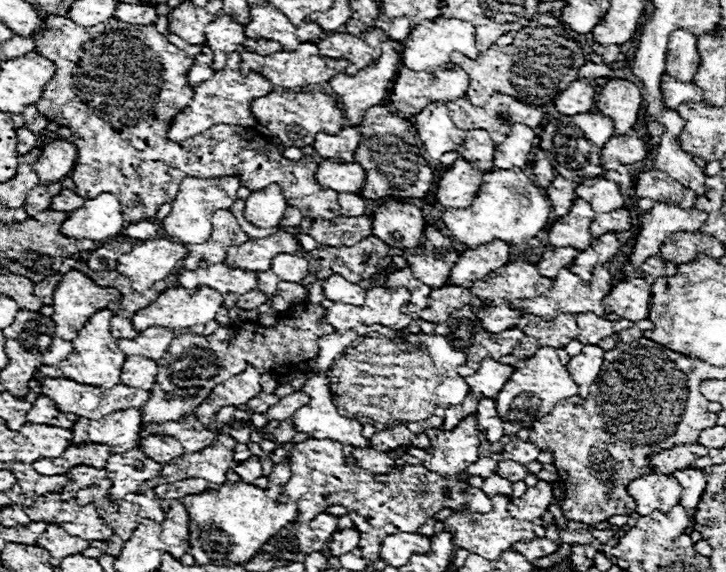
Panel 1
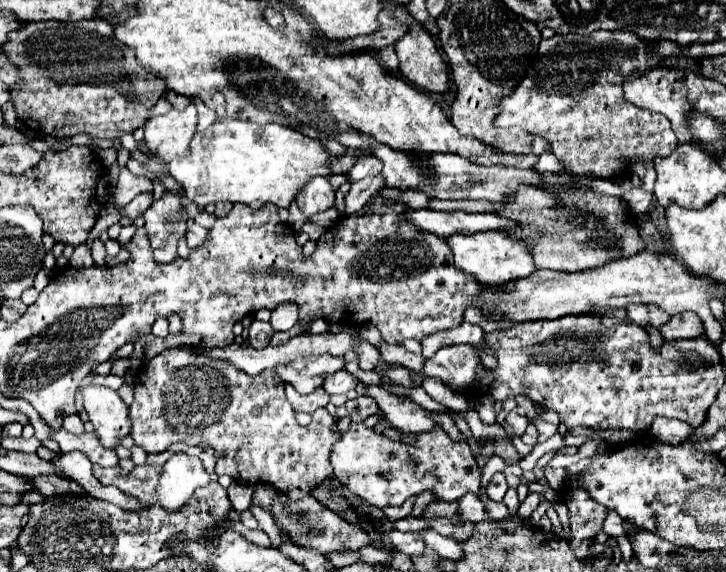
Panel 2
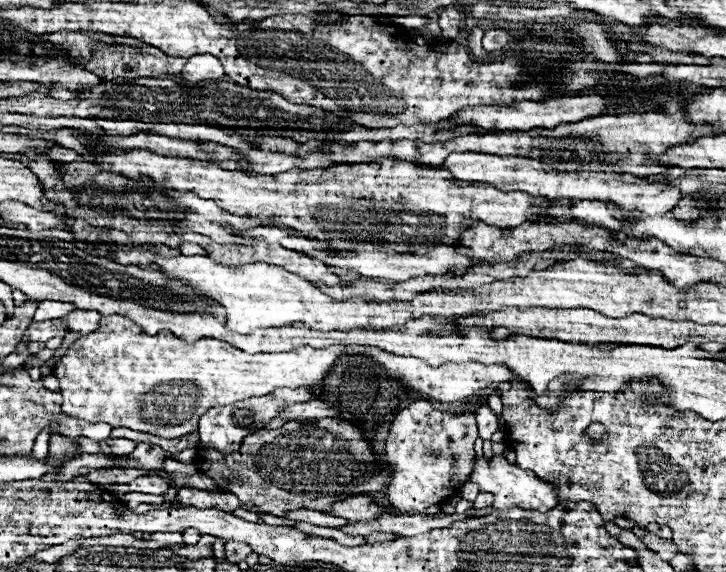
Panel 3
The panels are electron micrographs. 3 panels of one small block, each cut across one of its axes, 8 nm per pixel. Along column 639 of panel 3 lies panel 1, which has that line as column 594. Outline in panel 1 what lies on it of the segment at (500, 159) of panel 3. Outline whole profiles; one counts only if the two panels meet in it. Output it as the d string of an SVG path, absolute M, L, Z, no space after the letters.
M604 174L584 180L576 188L576 196L586 200L594 208L594 212L612 212L624 206L624 198L618 184L614 180L606 180Z

